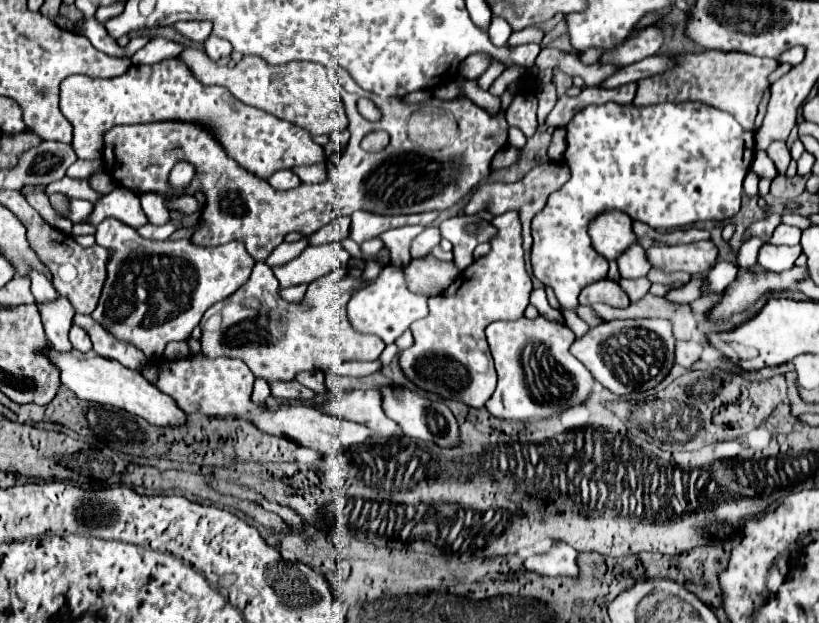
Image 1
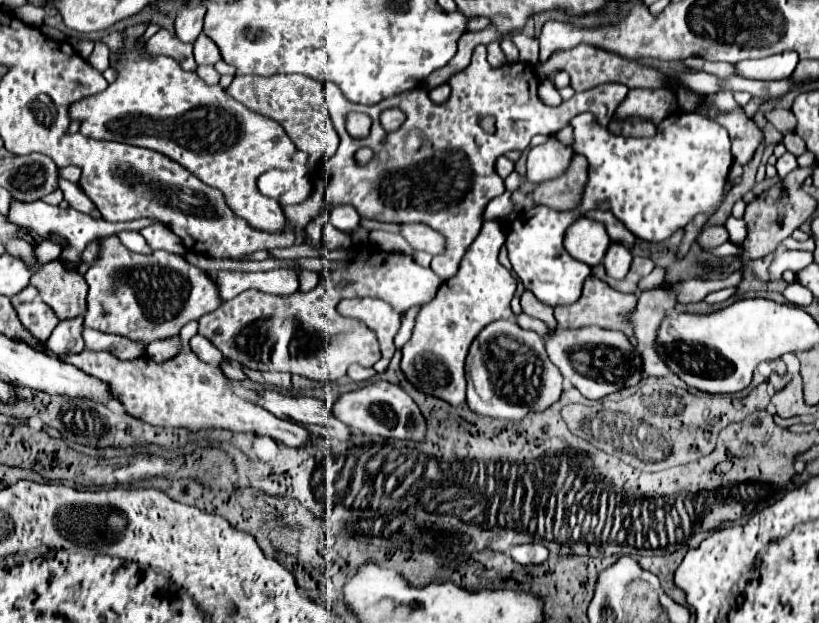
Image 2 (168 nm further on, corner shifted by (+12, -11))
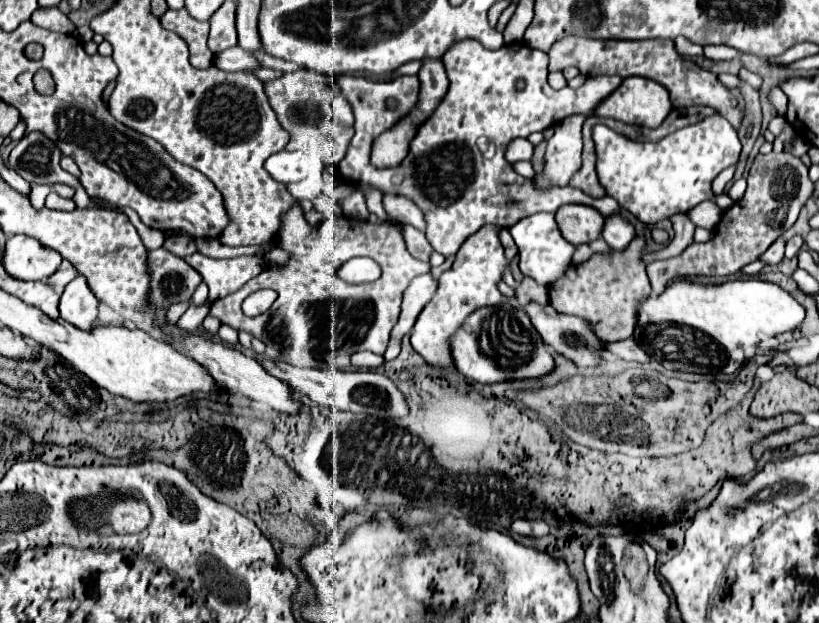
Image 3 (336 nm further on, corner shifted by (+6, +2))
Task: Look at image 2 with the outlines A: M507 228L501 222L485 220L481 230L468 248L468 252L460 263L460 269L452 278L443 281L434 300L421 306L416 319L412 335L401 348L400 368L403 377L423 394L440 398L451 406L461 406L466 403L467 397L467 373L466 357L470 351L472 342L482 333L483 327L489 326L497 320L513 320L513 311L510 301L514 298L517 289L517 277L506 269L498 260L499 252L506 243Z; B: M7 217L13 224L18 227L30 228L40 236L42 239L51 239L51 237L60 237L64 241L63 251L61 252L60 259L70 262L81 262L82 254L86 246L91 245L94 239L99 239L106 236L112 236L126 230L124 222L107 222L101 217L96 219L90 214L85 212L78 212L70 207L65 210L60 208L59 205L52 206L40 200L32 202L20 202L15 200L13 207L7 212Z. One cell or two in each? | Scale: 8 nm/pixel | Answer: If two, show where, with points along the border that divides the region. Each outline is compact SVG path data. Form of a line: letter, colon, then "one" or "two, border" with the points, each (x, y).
A: one
B: one

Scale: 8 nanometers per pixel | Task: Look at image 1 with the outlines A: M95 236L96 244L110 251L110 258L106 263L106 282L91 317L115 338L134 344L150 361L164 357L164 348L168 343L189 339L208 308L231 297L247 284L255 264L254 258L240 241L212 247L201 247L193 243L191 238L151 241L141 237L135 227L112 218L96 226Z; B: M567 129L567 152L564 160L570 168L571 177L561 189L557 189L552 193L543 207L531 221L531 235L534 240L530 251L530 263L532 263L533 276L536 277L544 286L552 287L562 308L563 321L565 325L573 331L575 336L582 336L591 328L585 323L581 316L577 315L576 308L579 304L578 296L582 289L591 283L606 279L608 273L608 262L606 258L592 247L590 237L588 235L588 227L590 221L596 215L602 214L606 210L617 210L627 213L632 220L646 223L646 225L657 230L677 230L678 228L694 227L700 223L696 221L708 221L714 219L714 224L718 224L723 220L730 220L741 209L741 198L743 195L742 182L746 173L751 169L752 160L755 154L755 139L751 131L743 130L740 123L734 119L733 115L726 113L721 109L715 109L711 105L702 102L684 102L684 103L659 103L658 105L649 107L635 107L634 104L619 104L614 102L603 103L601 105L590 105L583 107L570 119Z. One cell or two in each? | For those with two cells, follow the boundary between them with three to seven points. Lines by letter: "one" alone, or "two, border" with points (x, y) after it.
A: one
B: one

